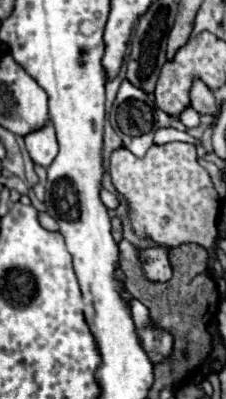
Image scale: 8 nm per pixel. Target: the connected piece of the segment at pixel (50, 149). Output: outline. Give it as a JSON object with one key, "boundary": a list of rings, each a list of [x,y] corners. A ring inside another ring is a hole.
{"boundary":[[[47,122],[43,128],[29,132],[25,136],[25,146],[27,146],[33,162],[47,168],[53,162],[53,158],[57,156],[57,138],[55,138],[53,124]]]}

